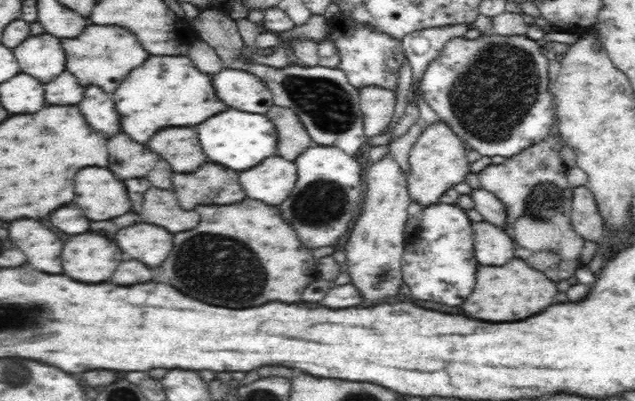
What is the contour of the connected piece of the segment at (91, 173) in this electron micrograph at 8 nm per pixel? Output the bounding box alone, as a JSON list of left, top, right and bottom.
[75,166,131,220]

